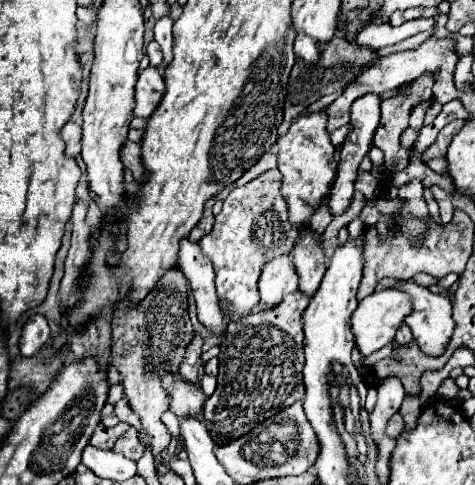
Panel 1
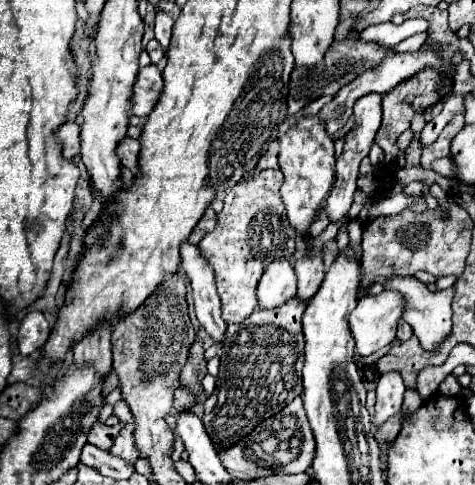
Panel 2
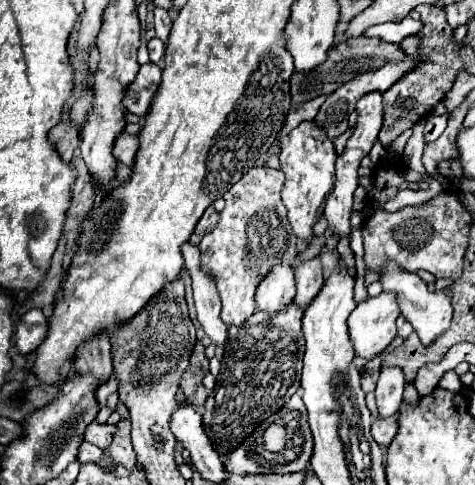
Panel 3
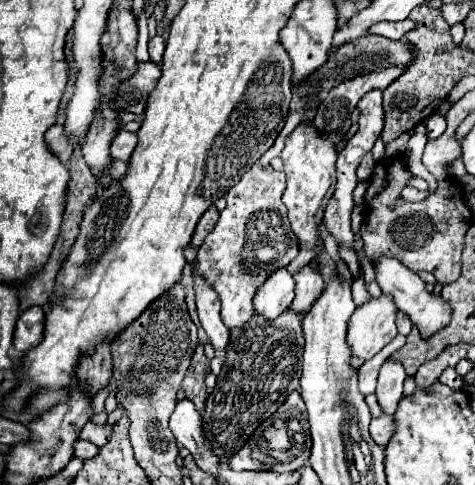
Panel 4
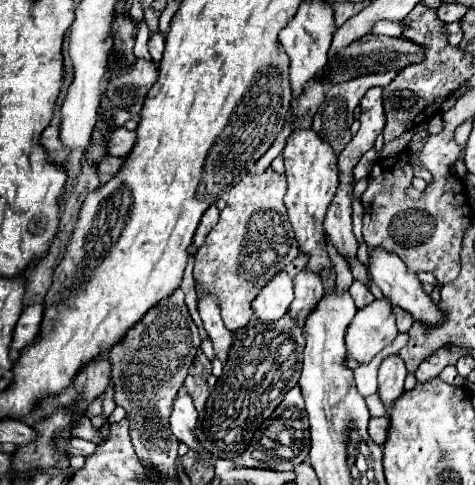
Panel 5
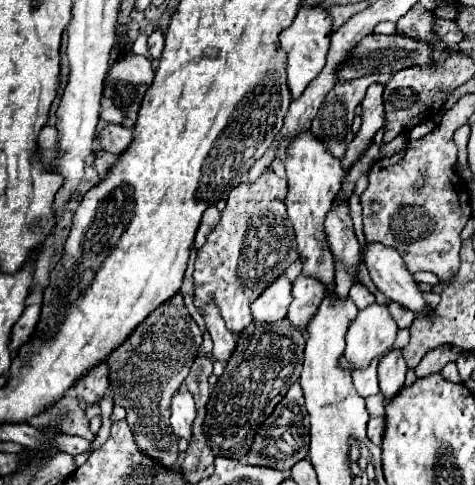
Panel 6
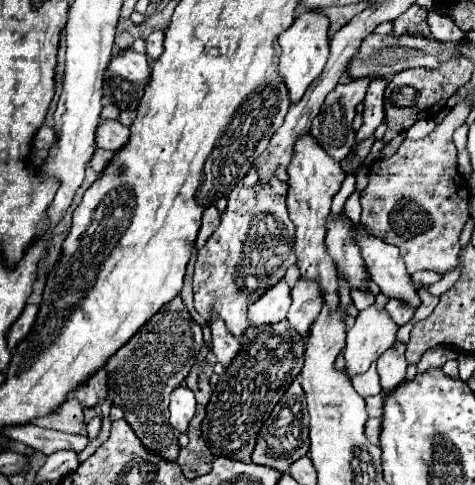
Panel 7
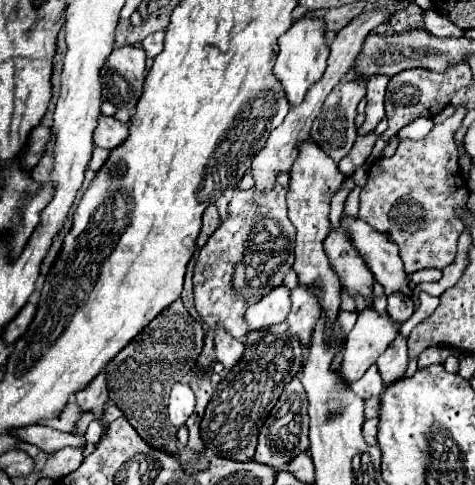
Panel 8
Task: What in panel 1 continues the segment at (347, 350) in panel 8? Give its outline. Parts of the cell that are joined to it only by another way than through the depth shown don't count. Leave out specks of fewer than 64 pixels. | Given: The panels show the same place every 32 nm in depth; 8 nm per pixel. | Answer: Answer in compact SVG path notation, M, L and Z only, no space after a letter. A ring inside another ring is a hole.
M398 288L374 292L366 300L362 300L358 304L356 312L352 314L352 332L356 336L356 344L358 344L358 350L362 352L362 356L370 356L372 352L380 350L388 342L392 342L396 330L402 326L404 318L410 312L412 312L412 298L410 298L410 294L406 294Z

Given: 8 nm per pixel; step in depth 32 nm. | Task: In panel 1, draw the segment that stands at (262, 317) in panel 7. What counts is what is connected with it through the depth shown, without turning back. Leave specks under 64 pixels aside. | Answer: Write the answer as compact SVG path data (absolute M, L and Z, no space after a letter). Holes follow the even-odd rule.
M284 254L266 262L260 274L258 288L260 288L260 300L264 300L270 306L278 306L286 294L296 292L298 276L290 256Z

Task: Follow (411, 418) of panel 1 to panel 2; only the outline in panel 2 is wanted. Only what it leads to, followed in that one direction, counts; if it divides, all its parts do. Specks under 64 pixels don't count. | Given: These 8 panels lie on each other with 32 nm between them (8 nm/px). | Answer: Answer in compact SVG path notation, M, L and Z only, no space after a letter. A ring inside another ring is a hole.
M410 389L406 390L401 407L402 415L408 417L414 413L422 405L422 403L423 401L417 391Z

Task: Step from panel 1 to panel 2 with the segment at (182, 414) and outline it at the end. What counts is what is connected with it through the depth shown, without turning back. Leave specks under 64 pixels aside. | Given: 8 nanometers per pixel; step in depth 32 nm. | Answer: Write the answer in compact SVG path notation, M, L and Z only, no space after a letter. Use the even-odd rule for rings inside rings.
M178 382L176 390L174 390L174 412L180 414L180 412L186 412L186 410L192 410L196 404L198 404L196 394L192 394L186 386L182 386Z

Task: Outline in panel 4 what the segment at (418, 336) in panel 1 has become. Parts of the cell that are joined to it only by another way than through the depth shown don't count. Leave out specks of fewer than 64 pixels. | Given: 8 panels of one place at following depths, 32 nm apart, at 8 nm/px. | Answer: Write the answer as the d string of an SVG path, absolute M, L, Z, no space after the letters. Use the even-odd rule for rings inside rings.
M380 258L380 264L376 264L374 270L376 270L376 282L380 284L382 292L390 294L394 298L400 312L404 312L410 318L410 322L420 330L420 336L424 340L432 338L436 332L440 332L442 328L448 326L450 316L452 316L450 304L442 298L442 294L438 294L438 296L430 294L418 274L408 272L408 268L402 268L402 264L398 260L388 260L388 258Z

